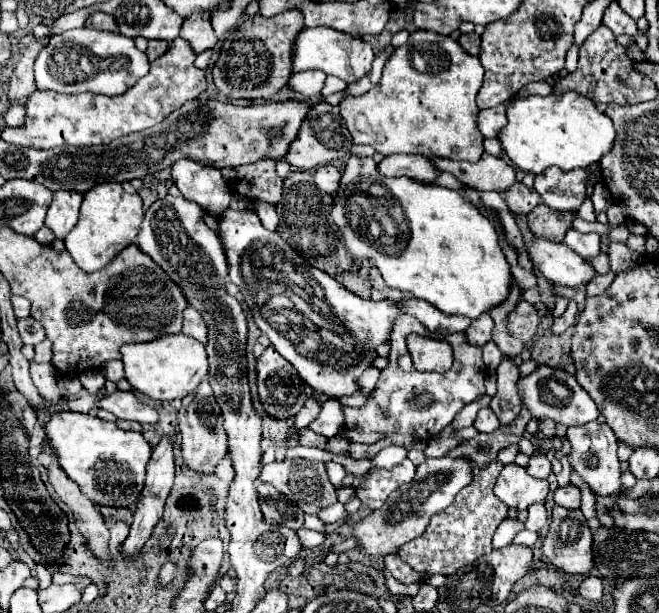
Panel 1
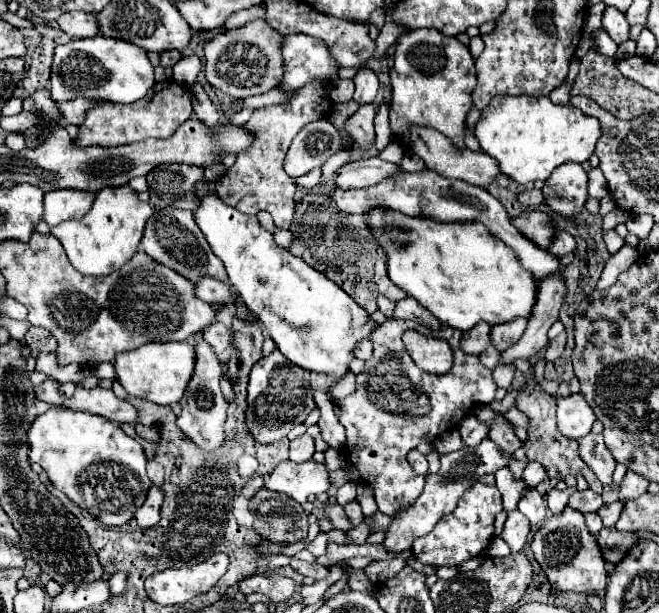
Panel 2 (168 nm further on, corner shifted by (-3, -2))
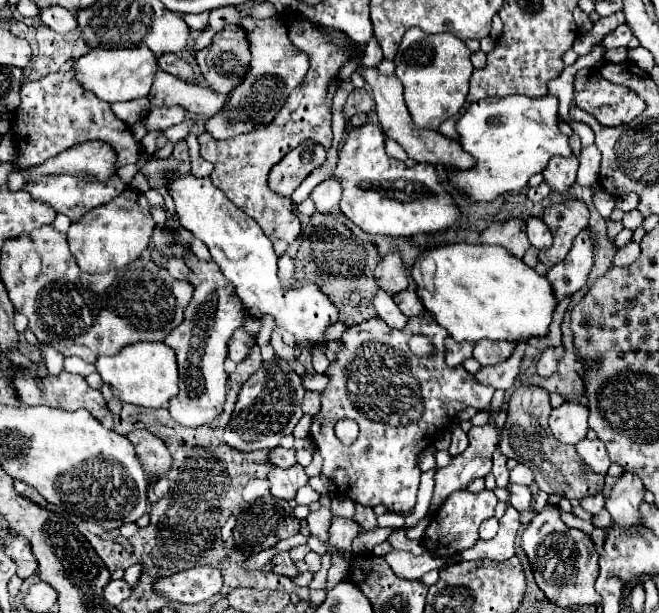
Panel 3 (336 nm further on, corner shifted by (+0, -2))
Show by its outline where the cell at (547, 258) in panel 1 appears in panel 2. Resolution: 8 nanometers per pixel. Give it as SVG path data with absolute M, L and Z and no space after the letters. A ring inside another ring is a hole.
M423 170L423 172L405 172L405 174L395 174L387 180L383 180L377 186L369 188L355 188L355 190L333 190L331 198L335 200L337 208L343 212L353 212L353 214L365 214L371 206L387 206L391 210L399 210L409 216L429 216L439 222L469 222L469 220L479 220L483 222L493 236L503 240L519 258L519 264L525 270L531 270L535 278L547 278L549 274L563 272L563 264L557 256L553 256L549 250L535 246L529 238L523 238L519 230L515 230L505 206L491 196L485 188L467 184L463 180L447 178L441 176L433 170Z

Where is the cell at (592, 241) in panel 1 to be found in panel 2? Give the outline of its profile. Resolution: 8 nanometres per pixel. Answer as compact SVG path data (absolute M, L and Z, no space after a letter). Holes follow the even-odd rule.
M557 230L555 232L555 238L553 238L553 244L549 246L553 254L557 256L567 256L567 254L573 254L575 248L577 248L577 242L575 238L569 234L569 232L563 232L563 230Z

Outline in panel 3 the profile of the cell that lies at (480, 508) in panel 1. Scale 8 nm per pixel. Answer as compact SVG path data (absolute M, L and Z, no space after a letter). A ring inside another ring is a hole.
M458 490L456 494L450 494L446 502L438 508L434 518L430 520L430 526L426 528L426 548L436 556L454 556L464 548L470 548L478 540L478 528L484 520L494 516L498 498L492 490L482 490L480 494L472 494L468 490ZM448 534L448 536L446 536Z

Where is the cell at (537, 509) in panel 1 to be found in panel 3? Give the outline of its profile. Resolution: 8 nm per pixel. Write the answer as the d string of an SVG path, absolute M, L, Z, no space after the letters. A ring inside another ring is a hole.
M508 484L506 490L510 492L510 504L518 510L518 512L526 512L532 506L532 494L528 490L528 486L520 486L520 484Z

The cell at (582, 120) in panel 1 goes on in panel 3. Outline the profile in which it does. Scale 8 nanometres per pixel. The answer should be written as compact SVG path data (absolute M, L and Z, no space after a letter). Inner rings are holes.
M506 96L506 98L488 98L474 102L466 114L456 122L456 132L460 138L460 146L476 158L474 168L470 170L454 170L450 182L454 188L464 194L464 198L472 202L490 202L506 192L522 190L532 174L538 174L546 168L552 156L570 156L568 138L558 130L558 100L554 96L544 98L526 98L526 96Z

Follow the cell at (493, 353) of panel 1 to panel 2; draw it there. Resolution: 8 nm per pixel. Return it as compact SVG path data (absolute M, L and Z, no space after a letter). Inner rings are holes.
M495 346L487 348L485 352L481 352L479 358L481 358L481 364L485 364L485 366L491 368L491 370L493 370L495 366L499 366L499 362L501 362L501 354L499 354L499 350L495 350Z

